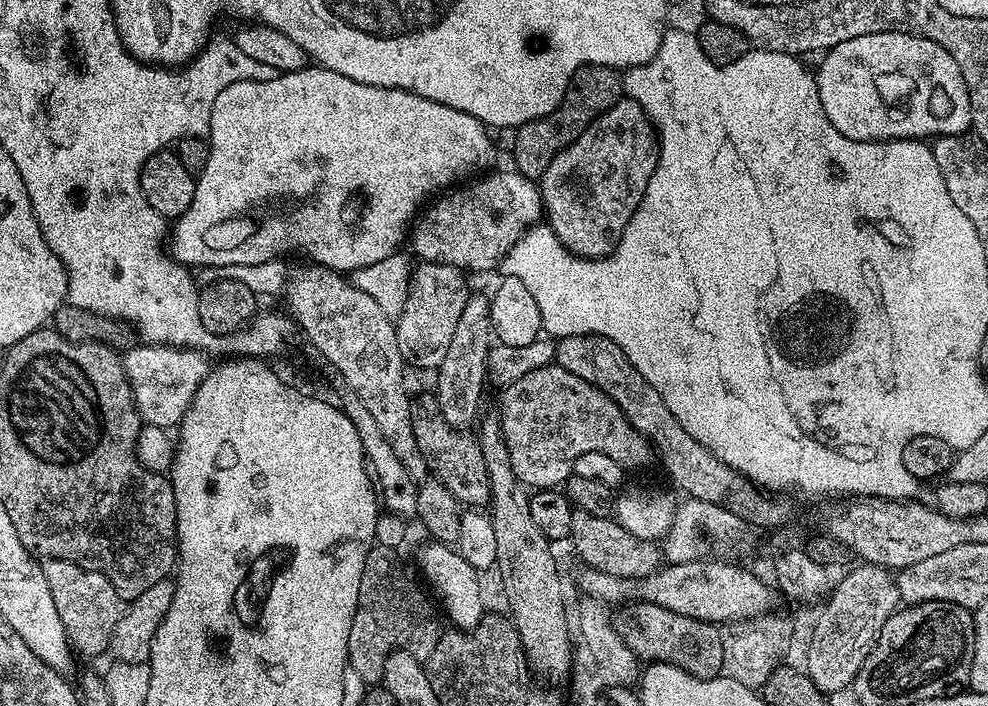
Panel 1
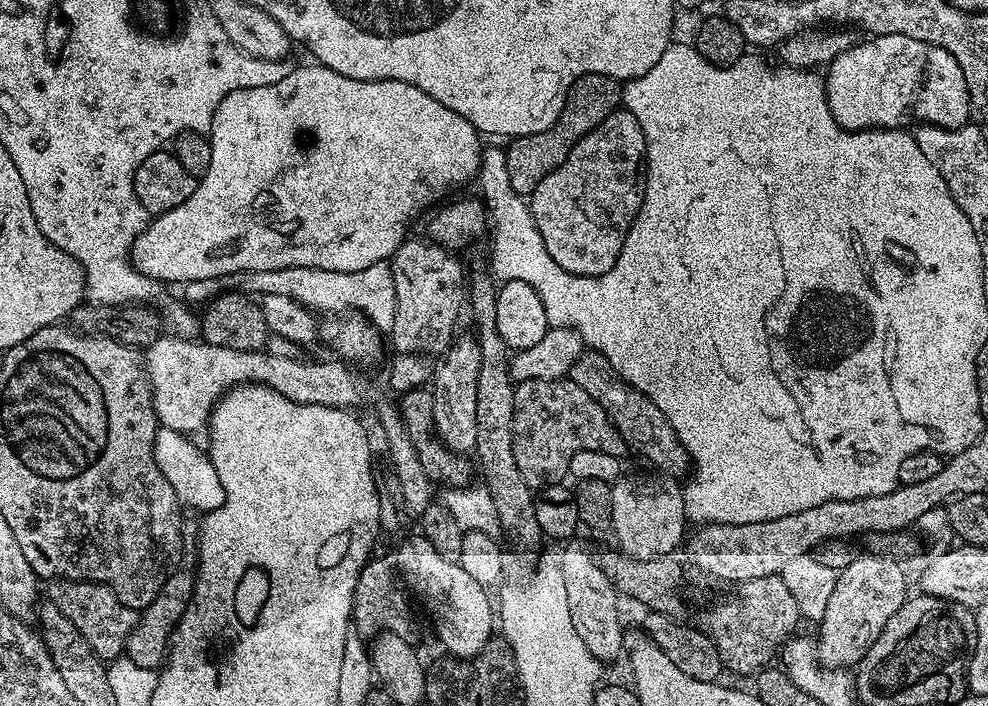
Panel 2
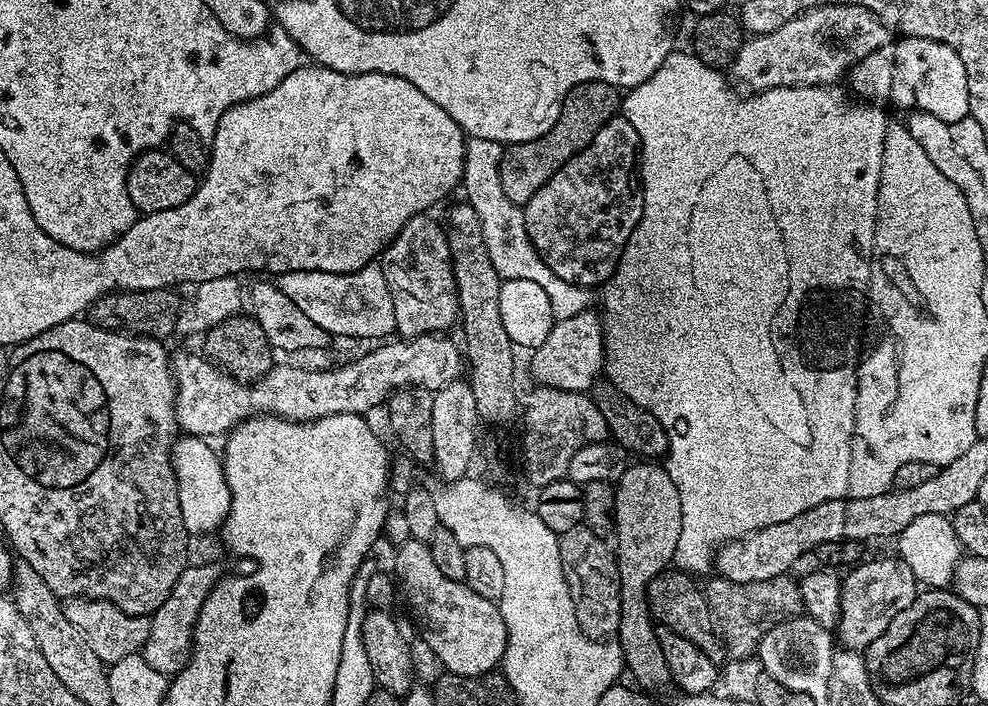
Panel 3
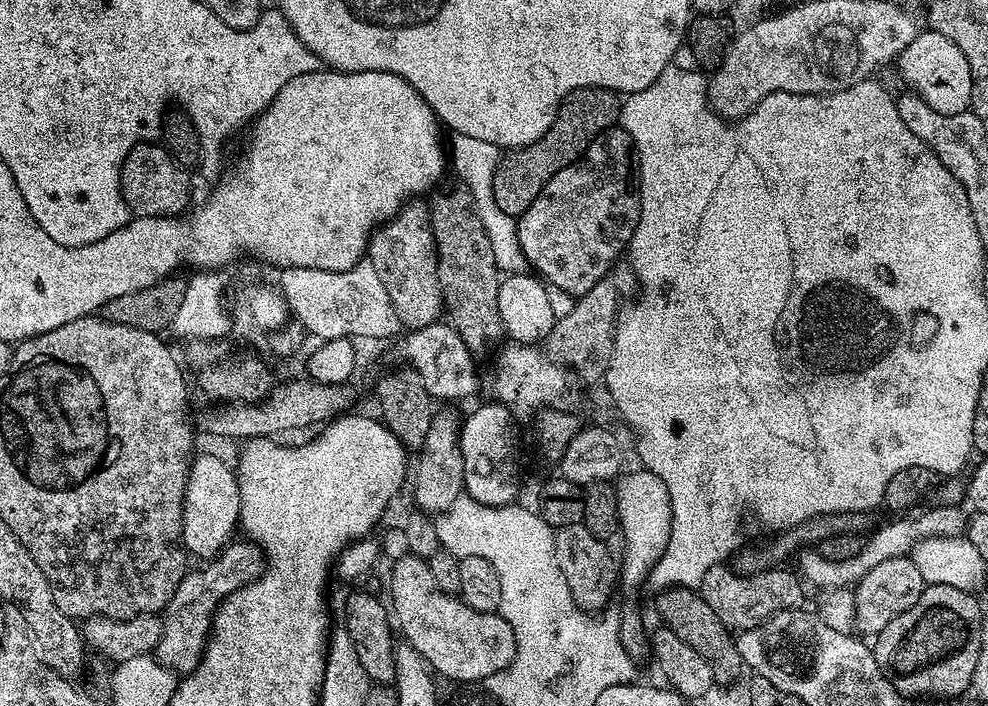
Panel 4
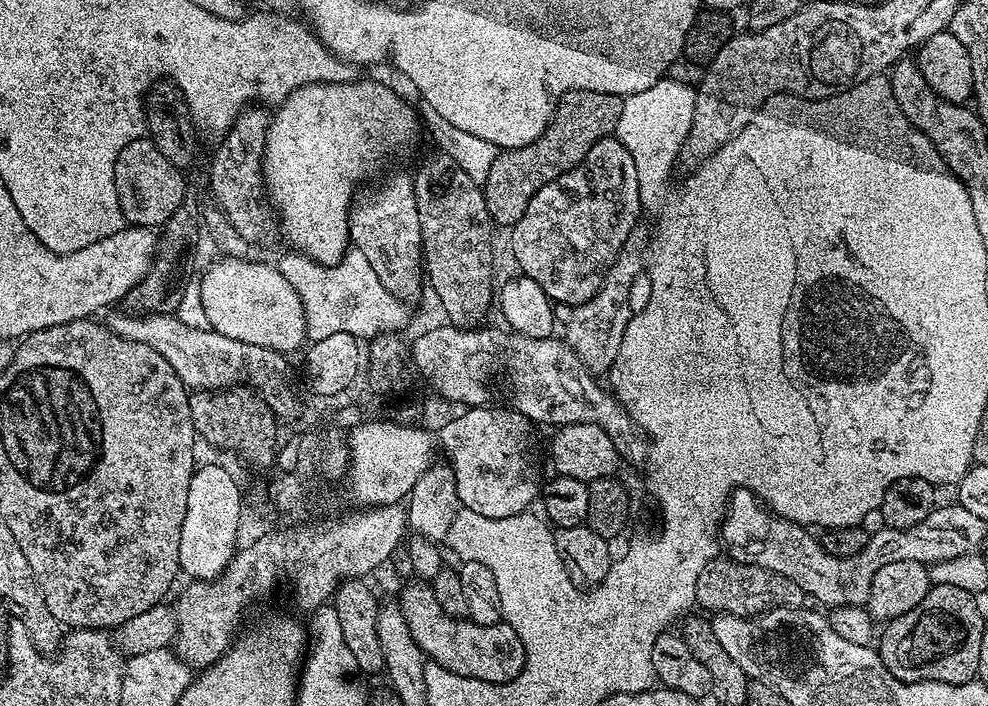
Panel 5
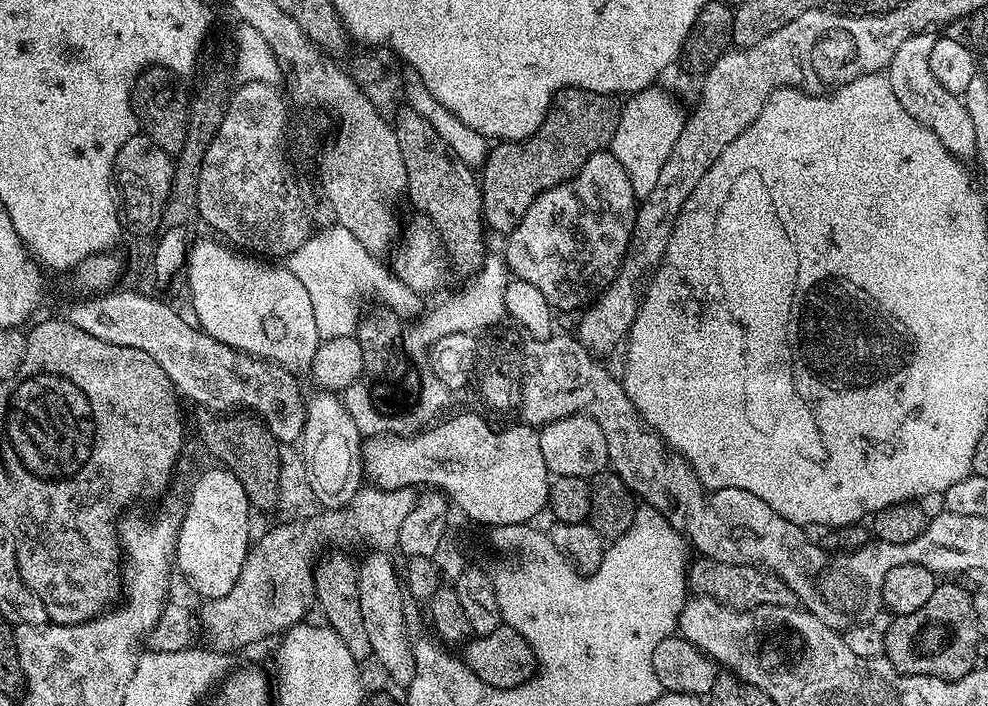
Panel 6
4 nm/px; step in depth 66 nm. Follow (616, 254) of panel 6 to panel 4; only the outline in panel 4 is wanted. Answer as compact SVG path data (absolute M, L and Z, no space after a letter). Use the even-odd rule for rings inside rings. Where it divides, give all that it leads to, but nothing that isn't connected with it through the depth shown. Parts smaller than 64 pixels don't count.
M619 126L608 128L602 134L598 134L590 142L590 146L582 153L573 164L566 166L562 170L558 170L558 174L554 174L554 178L550 178L550 182L546 182L546 186L538 194L538 198L534 198L534 202L530 202L530 206L516 220L516 233L518 234L518 246L522 246L522 254L528 259L529 265L534 269L551 287L562 290L566 294L570 294L574 298L585 296L586 293L595 284L605 279L609 275L608 271L612 268L612 263L616 259L621 259L622 253L627 249L628 243L632 240L632 235L636 229L636 223L640 217L640 197L638 195L638 184L634 179L634 149L632 140L628 133Z

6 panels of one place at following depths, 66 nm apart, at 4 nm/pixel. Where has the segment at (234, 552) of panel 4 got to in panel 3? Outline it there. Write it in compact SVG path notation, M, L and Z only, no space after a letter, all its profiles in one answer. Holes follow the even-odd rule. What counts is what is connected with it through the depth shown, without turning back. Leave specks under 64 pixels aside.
M196 564L185 568L184 573L174 582L174 590L158 606L158 610L150 617L150 634L146 638L142 655L144 660L154 670L158 670L166 677L173 677L180 672L188 662L188 653L192 646L192 631L196 625L198 614L212 593L212 587L221 579L222 571L216 564Z

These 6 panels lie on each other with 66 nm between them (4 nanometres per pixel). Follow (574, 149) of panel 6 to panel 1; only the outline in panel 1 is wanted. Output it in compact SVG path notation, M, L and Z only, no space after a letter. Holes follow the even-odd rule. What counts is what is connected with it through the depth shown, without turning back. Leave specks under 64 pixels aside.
M585 64L570 78L564 91L564 97L553 107L552 113L540 120L531 120L515 129L516 141L512 144L512 160L516 171L523 176L539 178L543 176L546 166L554 162L554 158L566 146L570 146L610 106L614 106L622 98L622 76L617 69Z

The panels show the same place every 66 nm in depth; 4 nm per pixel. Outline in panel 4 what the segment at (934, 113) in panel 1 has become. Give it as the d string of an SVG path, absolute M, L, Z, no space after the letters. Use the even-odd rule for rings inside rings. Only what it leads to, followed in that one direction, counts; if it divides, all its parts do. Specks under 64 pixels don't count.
M931 30L917 31L914 42L898 57L900 76L911 91L917 92L938 114L958 114L972 107L972 75L966 54L942 34Z

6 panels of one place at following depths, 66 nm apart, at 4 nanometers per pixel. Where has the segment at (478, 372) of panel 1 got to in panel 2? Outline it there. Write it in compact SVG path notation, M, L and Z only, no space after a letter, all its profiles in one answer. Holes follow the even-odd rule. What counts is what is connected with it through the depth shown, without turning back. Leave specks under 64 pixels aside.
M475 338L453 339L444 360L435 367L430 380L432 393L432 427L435 435L452 452L468 454L476 447L478 438L478 370L481 366L480 347Z

